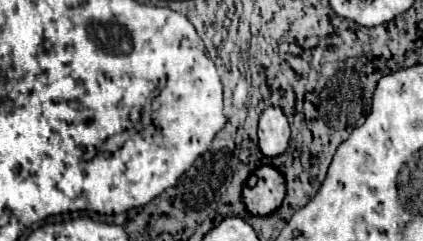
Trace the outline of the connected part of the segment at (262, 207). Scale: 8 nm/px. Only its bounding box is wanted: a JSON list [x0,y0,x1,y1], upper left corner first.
[244,165,286,215]

